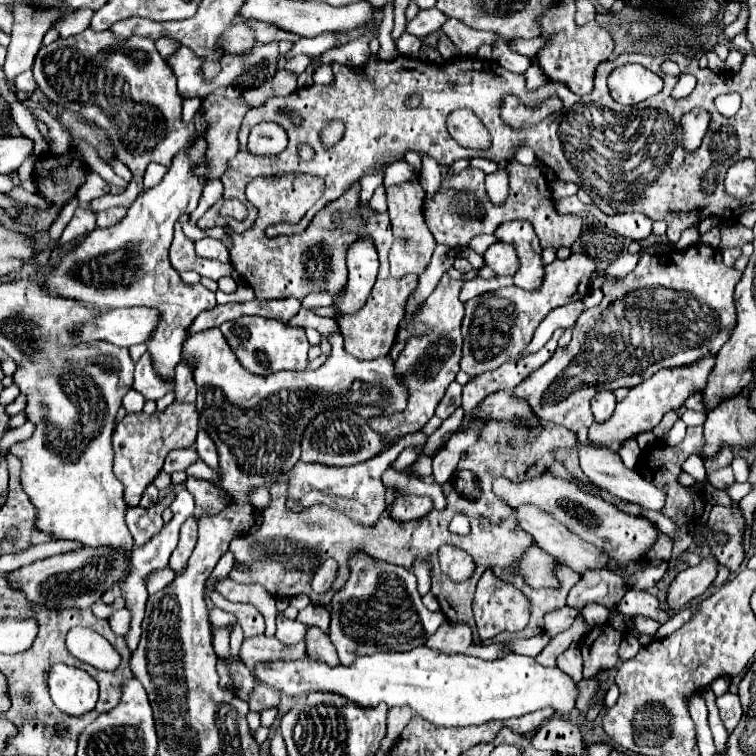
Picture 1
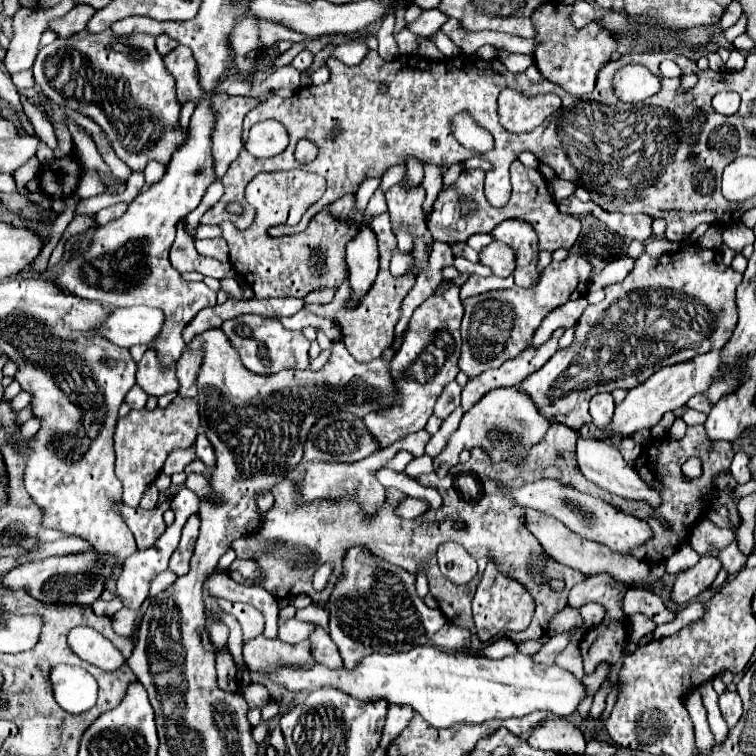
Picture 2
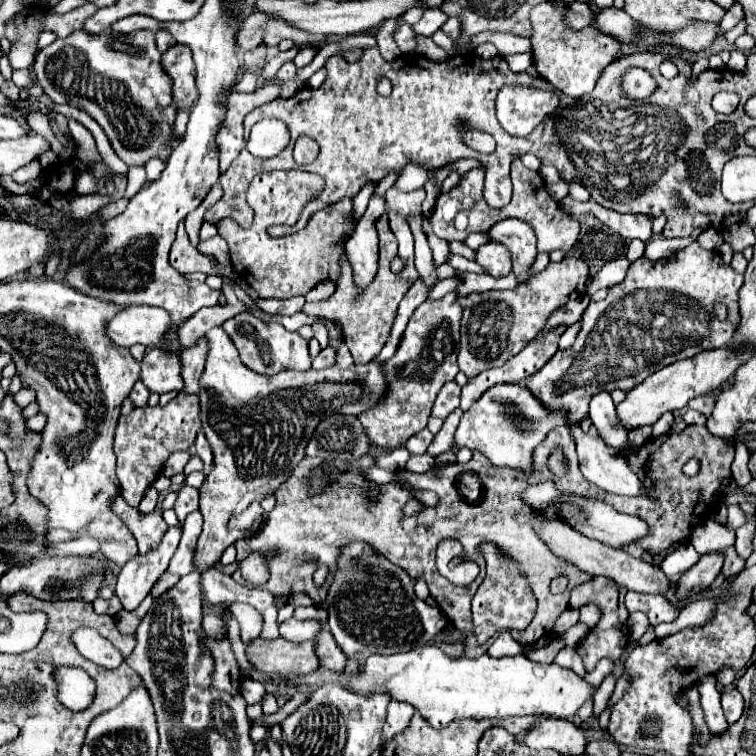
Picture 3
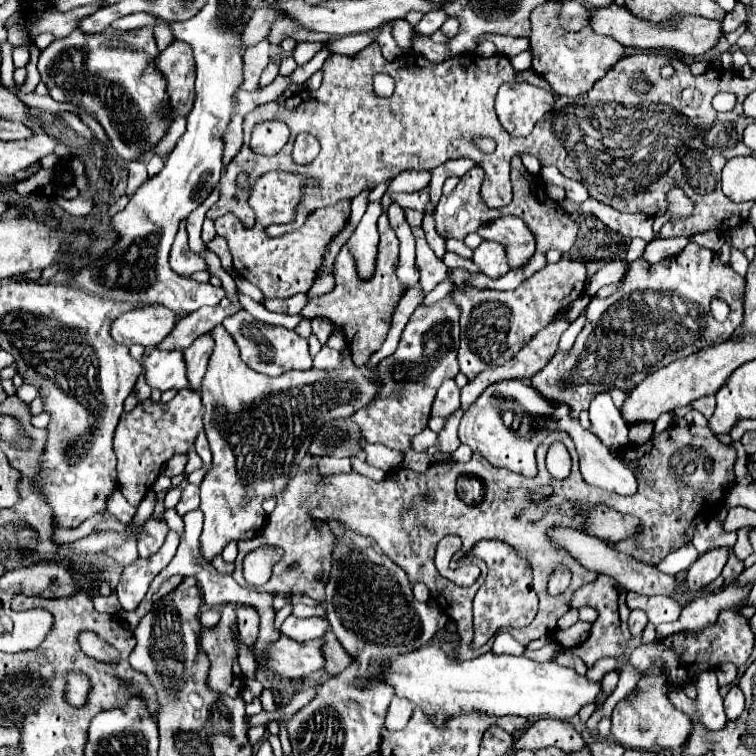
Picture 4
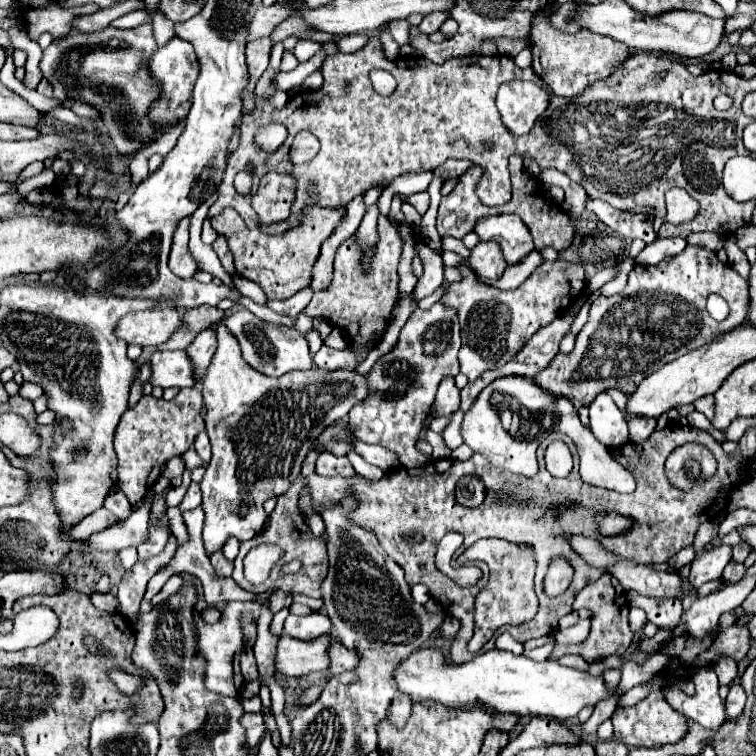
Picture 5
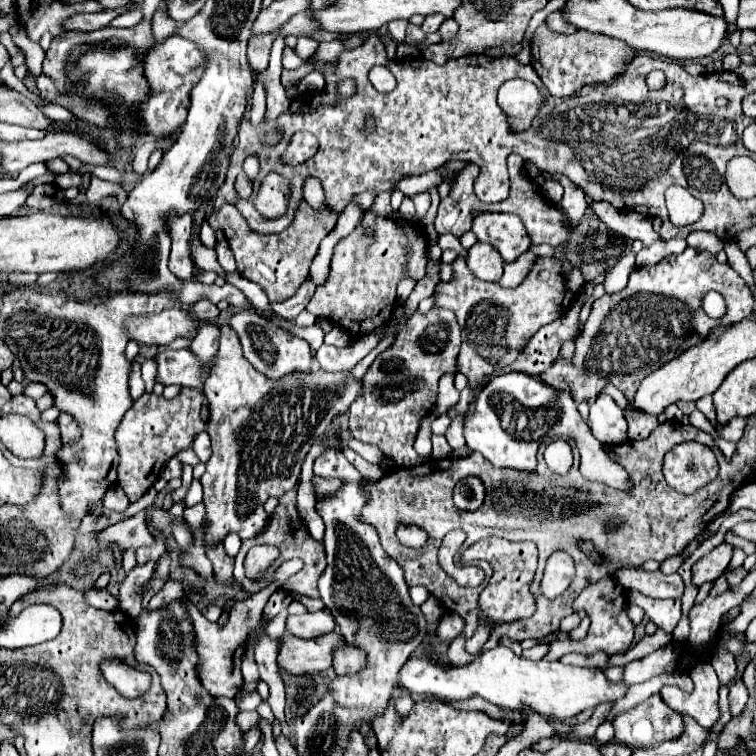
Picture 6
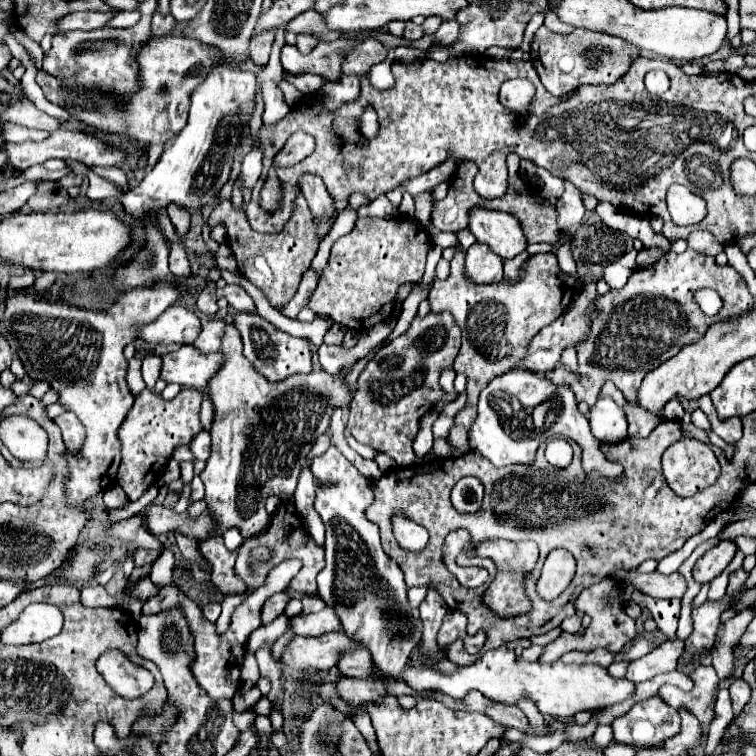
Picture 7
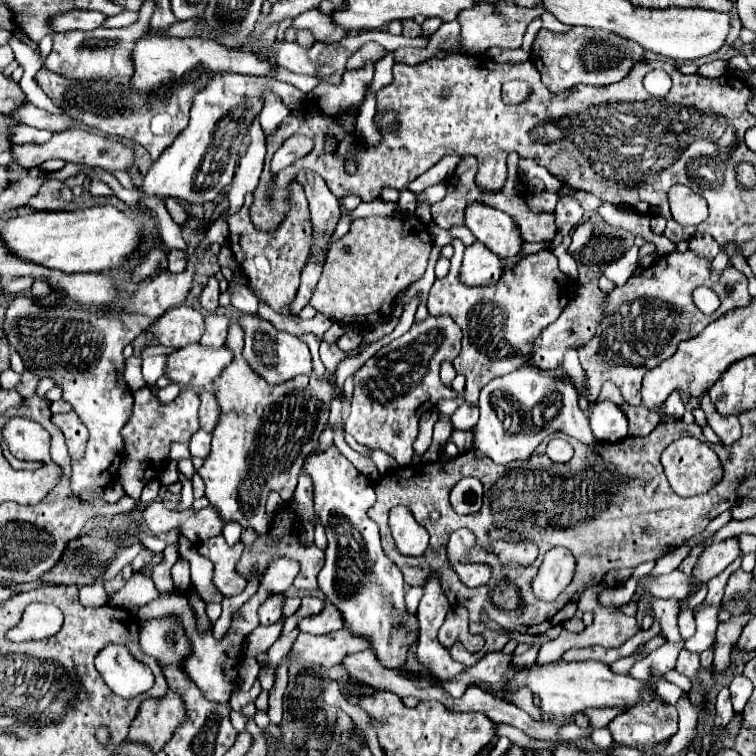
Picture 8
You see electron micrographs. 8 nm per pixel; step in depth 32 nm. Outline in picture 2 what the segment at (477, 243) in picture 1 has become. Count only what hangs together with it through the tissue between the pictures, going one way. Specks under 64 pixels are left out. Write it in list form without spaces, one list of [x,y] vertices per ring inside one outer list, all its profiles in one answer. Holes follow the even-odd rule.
[[[474,234],[474,236],[468,238],[466,244],[468,244],[470,248],[474,248],[476,252],[480,252],[480,248],[484,248],[484,246],[490,244],[490,242],[492,242],[492,236],[490,236],[490,234]]]

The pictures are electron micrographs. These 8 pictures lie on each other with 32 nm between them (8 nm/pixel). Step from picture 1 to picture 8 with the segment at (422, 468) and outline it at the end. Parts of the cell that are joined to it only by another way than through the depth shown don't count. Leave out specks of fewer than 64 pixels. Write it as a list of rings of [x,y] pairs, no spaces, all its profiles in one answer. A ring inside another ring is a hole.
[[[428,316],[428,322],[422,322],[422,332],[418,332],[418,350],[414,354],[420,358],[420,364],[412,364],[412,350],[392,348],[392,344],[376,352],[374,358],[366,360],[364,366],[354,372],[352,412],[344,430],[352,434],[358,444],[384,450],[400,466],[408,466],[412,462],[412,446],[418,436],[418,420],[422,412],[434,408],[438,398],[458,398],[454,388],[442,384],[438,370],[440,362],[454,360],[460,354],[460,340],[462,330],[452,318]]]

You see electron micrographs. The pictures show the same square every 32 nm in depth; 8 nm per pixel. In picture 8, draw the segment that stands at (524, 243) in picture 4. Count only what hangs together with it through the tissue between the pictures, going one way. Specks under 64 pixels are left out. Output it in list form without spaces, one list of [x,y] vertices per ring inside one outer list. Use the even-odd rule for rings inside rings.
[[[472,202],[464,210],[464,224],[500,258],[512,258],[520,252],[522,240],[518,228],[506,212],[482,202]]]

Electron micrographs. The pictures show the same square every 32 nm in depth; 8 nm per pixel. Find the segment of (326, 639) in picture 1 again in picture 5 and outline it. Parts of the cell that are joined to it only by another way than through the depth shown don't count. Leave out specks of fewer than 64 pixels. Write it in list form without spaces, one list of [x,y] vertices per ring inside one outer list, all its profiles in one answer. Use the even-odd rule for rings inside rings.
[[[336,640],[332,642],[332,648],[330,648],[330,670],[332,670],[332,674],[356,670],[358,664],[360,664],[360,652],[348,650],[346,646],[342,646]]]

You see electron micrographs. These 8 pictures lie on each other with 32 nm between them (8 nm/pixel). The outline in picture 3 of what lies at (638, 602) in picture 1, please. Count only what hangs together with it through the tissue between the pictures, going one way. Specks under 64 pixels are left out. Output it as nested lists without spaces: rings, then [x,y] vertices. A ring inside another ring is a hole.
[[[638,592],[626,594],[626,608],[628,612],[642,610],[648,616],[652,626],[656,626],[658,622],[672,622],[680,614],[680,608],[674,606],[668,598],[652,596],[652,594],[638,594]]]

